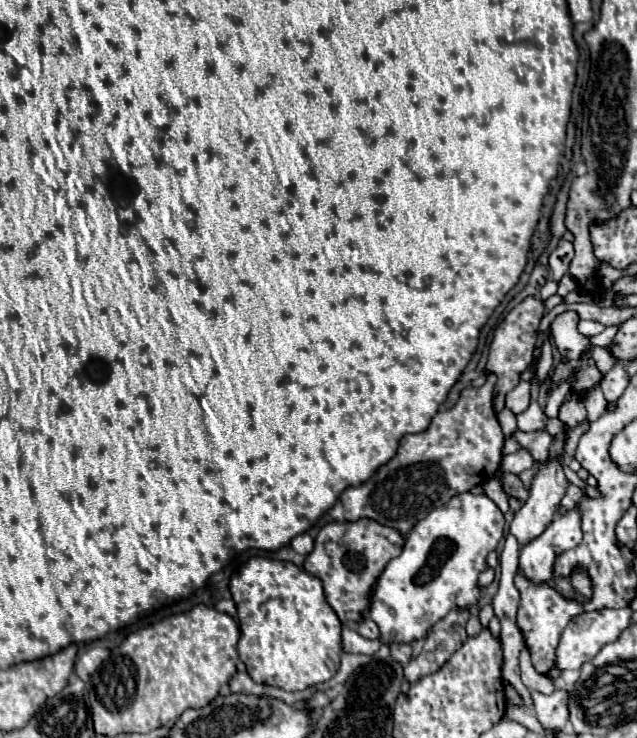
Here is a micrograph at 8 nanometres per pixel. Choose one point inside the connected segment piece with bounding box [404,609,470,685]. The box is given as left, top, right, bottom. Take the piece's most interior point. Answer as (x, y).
(446, 637)

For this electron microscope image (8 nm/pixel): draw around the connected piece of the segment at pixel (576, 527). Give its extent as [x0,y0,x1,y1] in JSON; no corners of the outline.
[518,509,580,587]

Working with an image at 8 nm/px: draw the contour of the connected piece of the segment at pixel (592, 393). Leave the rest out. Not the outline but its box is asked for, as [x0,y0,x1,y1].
[584,383,608,417]

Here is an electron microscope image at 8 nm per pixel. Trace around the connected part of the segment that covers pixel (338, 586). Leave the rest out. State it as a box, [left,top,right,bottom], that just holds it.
[304,517,406,625]

